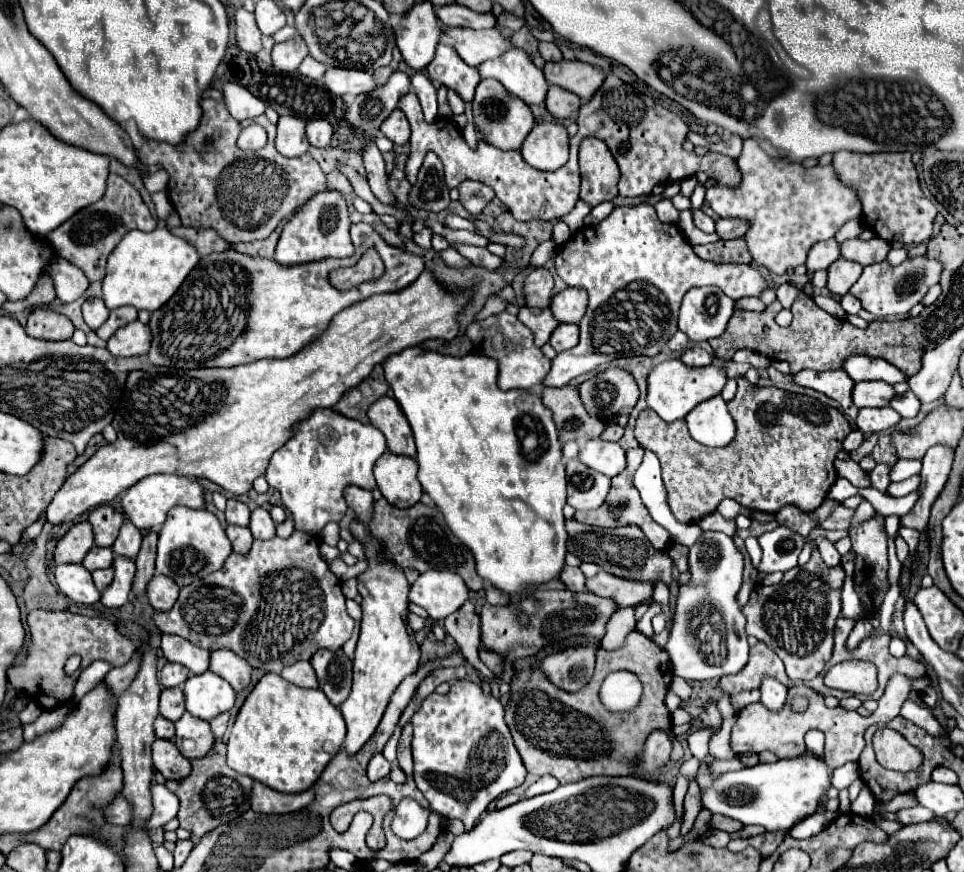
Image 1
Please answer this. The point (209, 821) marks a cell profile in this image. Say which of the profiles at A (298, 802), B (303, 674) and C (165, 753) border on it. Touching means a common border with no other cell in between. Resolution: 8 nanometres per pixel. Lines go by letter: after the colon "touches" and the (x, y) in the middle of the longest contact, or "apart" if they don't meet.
A: touches (250, 796)
B: apart
C: touches (183, 778)

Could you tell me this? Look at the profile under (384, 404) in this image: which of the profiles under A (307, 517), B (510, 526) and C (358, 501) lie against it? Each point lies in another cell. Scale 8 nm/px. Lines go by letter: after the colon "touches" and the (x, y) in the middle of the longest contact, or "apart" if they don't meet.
A: touches (382, 434)
B: touches (408, 424)
C: apart

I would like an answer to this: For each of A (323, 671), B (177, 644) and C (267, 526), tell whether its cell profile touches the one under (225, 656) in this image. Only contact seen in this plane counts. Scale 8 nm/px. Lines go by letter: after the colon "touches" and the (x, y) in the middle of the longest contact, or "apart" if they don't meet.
A: apart
B: touches (209, 660)
C: apart

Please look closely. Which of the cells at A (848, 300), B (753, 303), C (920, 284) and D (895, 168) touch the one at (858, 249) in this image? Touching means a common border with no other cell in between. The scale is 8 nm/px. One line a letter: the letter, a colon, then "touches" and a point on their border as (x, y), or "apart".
A: apart
B: apart
C: touches (875, 262)
D: touches (883, 239)

